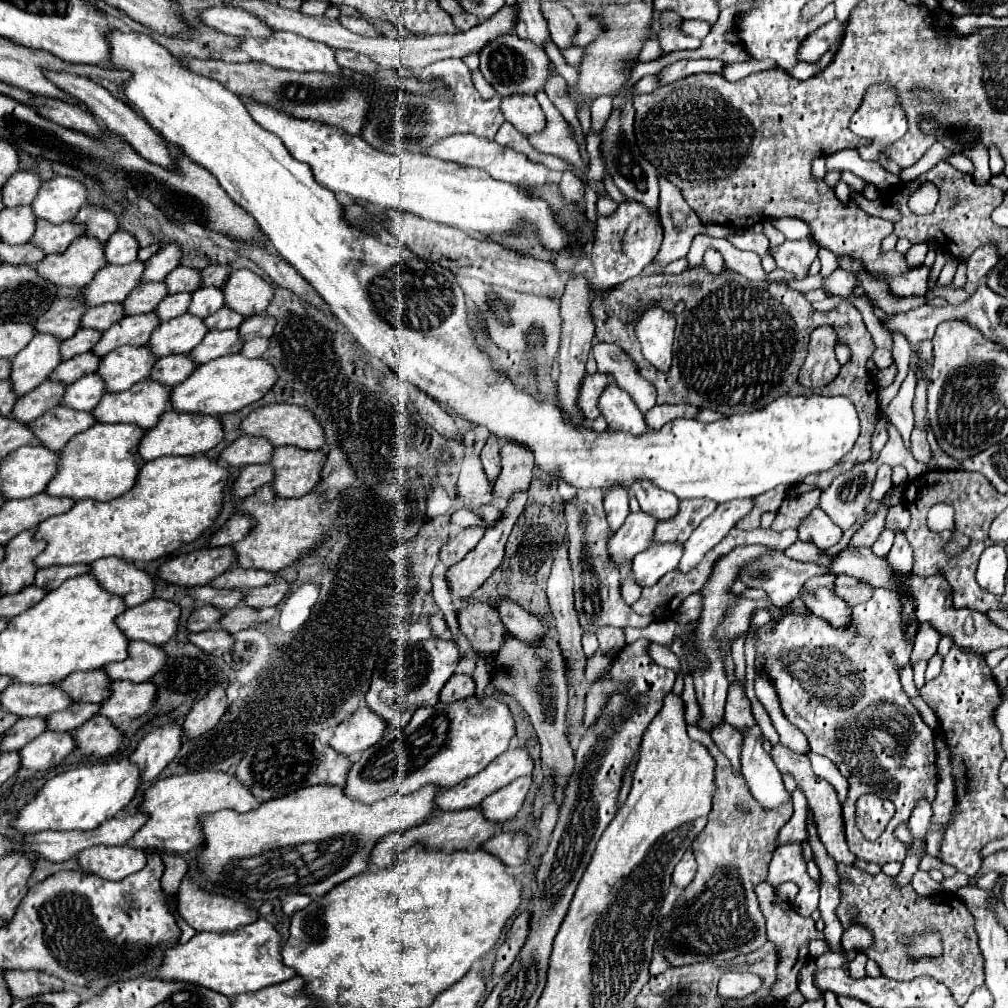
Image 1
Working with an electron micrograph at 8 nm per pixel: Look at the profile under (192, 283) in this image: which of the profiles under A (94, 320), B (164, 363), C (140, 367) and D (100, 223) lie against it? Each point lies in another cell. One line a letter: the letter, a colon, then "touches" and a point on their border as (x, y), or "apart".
A: apart
B: apart
C: apart
D: apart

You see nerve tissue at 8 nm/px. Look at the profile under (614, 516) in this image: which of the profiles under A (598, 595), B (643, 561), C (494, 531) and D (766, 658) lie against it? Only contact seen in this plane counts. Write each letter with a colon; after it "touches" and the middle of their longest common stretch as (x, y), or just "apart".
A: touches (605, 513)
B: apart
C: apart
D: apart

